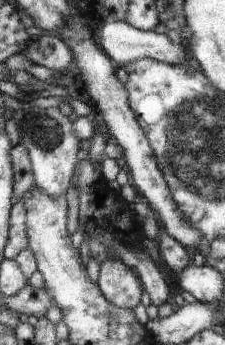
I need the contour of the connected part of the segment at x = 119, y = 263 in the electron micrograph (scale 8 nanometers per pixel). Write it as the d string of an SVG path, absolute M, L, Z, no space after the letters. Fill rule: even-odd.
M108 257L100 263L97 285L108 301L117 307L134 309L140 303L142 287L138 277L119 257Z

